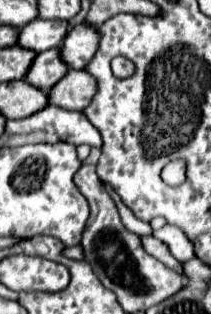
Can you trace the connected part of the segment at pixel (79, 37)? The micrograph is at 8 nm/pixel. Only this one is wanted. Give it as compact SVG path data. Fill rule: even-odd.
M80 23L72 27L62 43L62 59L70 69L84 69L100 47L98 27Z

